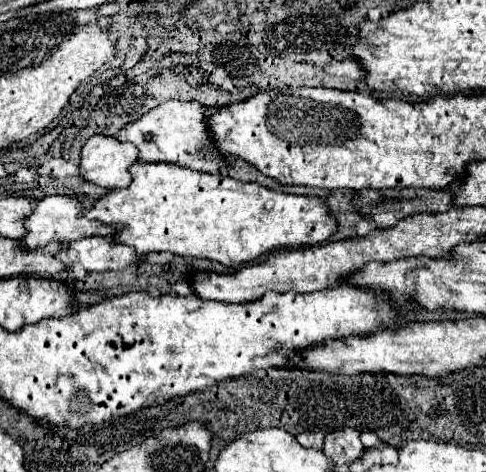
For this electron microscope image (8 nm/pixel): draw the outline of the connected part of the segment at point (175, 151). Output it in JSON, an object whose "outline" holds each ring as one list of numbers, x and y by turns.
{"outline":[[167,101,155,109,151,109,141,119,127,123,119,133,119,141,131,141,139,149,139,161,145,163,175,163,187,165,195,171,207,173,223,173,225,163,219,151,211,141,211,133,205,123,205,105,197,101]]}

